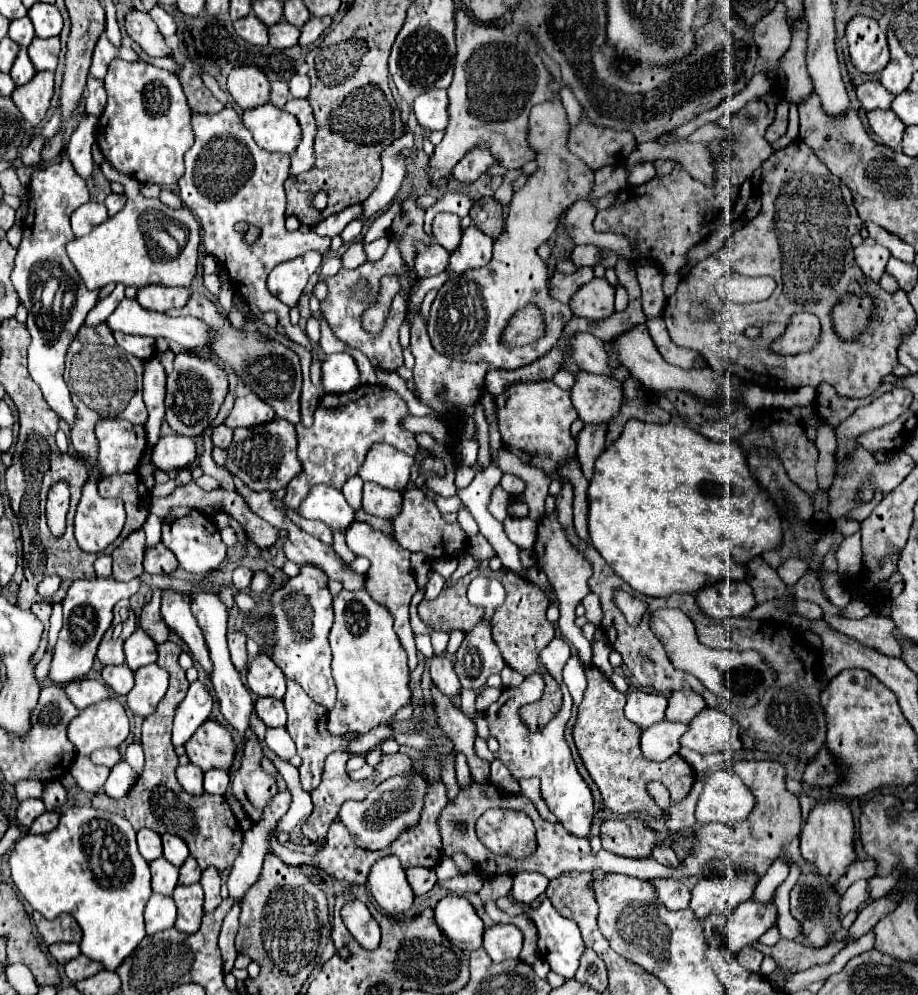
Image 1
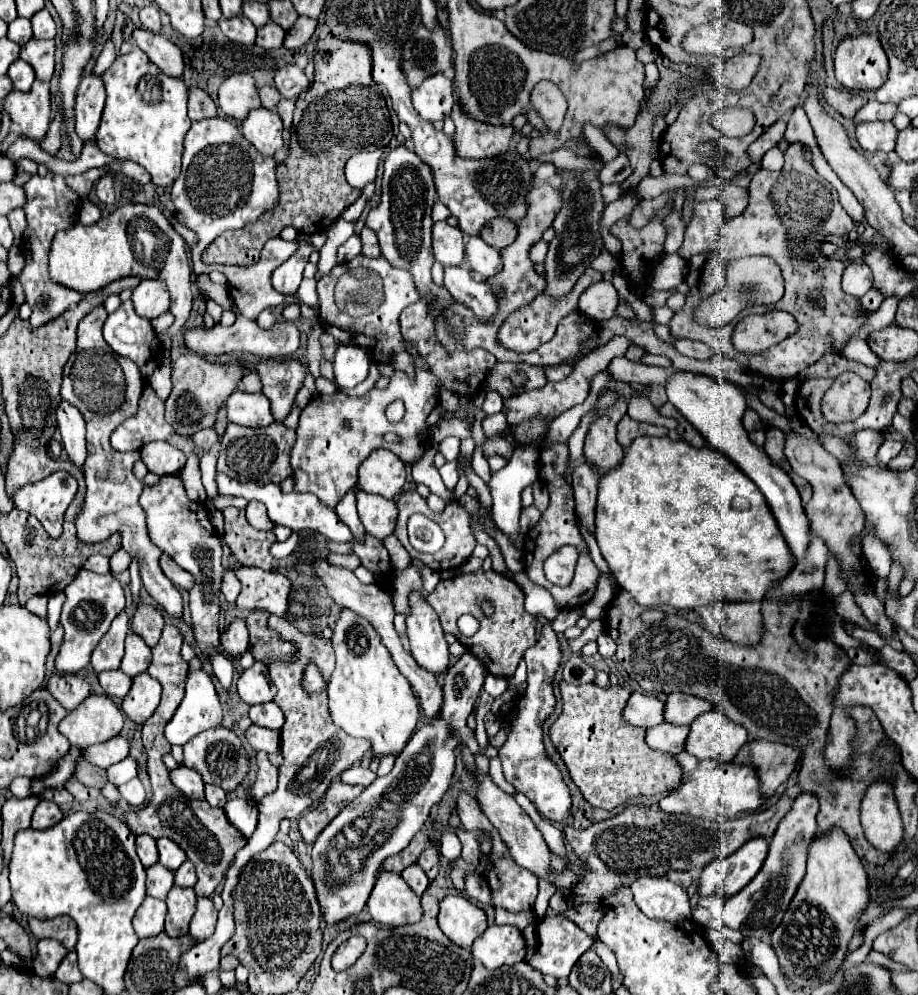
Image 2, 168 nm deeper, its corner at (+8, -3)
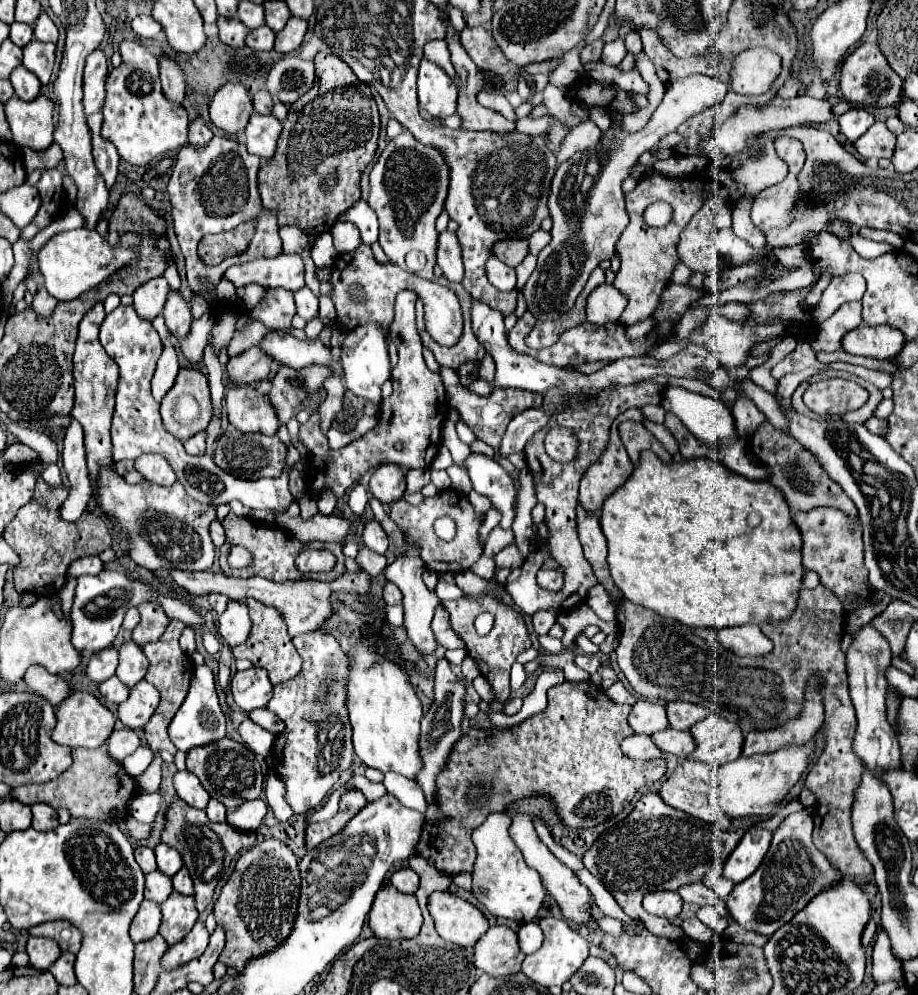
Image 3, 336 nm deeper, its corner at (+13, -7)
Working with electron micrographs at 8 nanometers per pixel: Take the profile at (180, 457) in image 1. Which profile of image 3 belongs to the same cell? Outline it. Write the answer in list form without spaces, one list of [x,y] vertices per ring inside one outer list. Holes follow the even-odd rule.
[[[142,455],[134,461],[134,469],[142,473],[142,477],[156,485],[172,485],[176,481],[174,471],[170,469],[168,461],[160,455]]]

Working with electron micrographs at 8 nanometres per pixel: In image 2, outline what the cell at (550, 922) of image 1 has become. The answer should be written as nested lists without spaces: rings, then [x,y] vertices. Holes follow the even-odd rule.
[[[563,915],[537,921],[539,945],[529,963],[557,979],[567,977],[577,959],[591,947],[591,937]]]

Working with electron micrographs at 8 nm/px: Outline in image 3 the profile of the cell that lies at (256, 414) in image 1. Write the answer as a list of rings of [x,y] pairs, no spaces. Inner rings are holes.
[[[228,385],[226,409],[230,423],[242,433],[276,435],[280,427],[274,407],[254,385]]]

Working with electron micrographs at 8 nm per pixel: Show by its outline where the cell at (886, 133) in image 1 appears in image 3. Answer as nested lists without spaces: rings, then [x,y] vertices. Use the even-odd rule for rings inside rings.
[[[876,121],[856,143],[854,149],[858,155],[868,161],[868,159],[882,159],[882,157],[892,157],[896,145],[896,135],[888,131],[886,123]]]

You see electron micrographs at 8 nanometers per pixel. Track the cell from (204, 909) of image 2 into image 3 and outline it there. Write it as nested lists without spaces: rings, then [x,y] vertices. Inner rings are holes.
[[[196,921],[192,931],[180,943],[166,949],[166,953],[162,955],[162,969],[174,971],[174,969],[186,965],[188,961],[200,957],[206,951],[208,939],[210,939],[210,935],[208,935],[204,923]]]

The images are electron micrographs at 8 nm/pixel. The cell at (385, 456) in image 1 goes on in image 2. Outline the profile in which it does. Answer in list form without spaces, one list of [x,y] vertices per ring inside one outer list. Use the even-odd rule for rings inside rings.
[[[377,449],[359,467],[359,489],[393,499],[405,485],[405,463],[387,449]]]

